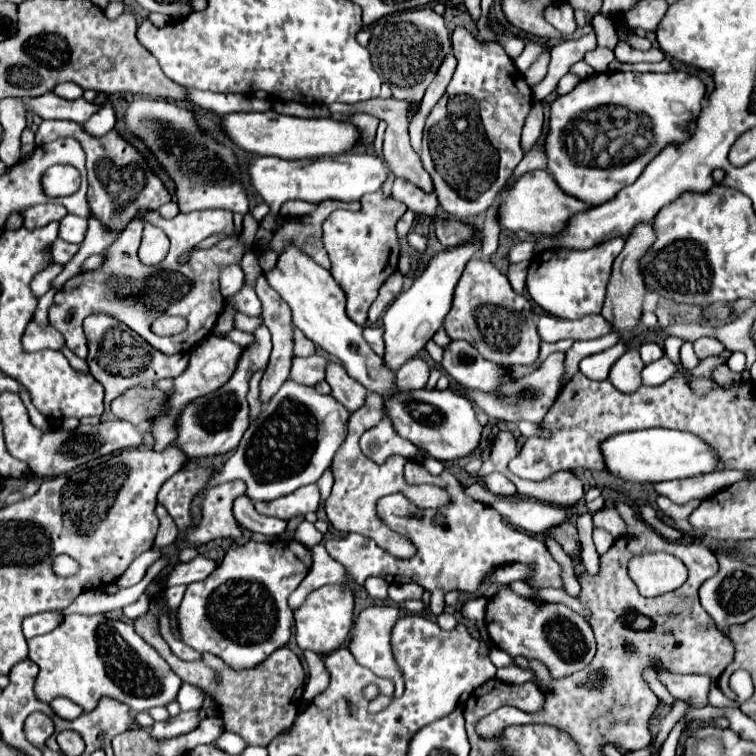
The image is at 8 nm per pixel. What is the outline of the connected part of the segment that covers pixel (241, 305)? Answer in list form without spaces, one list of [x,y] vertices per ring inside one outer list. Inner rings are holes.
[[[246,285],[240,289],[238,295],[228,299],[228,305],[236,307],[240,313],[250,315],[250,317],[260,317],[262,313],[262,303],[258,301],[258,295],[254,293],[252,287],[246,287]]]

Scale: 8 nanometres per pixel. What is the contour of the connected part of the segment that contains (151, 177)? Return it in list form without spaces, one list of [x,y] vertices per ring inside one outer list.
[[[42,121],[36,133],[36,145],[60,139],[60,137],[76,137],[82,143],[86,153],[86,167],[88,167],[88,207],[90,215],[96,217],[104,227],[122,233],[132,217],[140,209],[158,209],[170,201],[170,195],[164,183],[148,169],[140,153],[126,143],[116,131],[104,137],[90,137],[84,133],[82,125],[74,121]]]

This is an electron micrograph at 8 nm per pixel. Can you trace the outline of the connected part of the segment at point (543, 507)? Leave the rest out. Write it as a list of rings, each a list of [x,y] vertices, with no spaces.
[[[520,501],[520,503],[494,503],[492,505],[502,517],[508,519],[508,523],[512,523],[516,529],[540,535],[544,533],[544,529],[560,525],[566,519],[566,511],[546,505],[546,503],[538,503],[538,501]]]

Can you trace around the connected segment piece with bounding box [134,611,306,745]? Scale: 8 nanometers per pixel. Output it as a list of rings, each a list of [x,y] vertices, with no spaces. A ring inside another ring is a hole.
[[[150,611],[134,621],[136,631],[140,637],[158,649],[158,653],[166,659],[166,663],[172,667],[172,671],[182,679],[188,681],[206,693],[214,695],[220,703],[220,717],[224,717],[226,731],[238,733],[248,741],[248,745],[268,745],[282,729],[290,727],[296,719],[298,707],[302,703],[302,691],[306,683],[306,673],[302,669],[300,659],[292,653],[288,647],[276,649],[264,663],[260,663],[256,669],[250,671],[232,671],[228,669],[220,659],[214,655],[202,655],[200,661],[188,663],[178,659],[158,633],[158,617],[152,617]],[[220,675],[220,679],[216,679]]]

